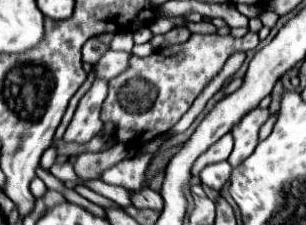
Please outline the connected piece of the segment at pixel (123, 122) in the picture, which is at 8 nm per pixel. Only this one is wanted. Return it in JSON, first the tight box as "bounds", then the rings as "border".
{"bounds":[100,33,258,143],"border":[[[194,33],[186,43],[156,49],[150,57],[132,57],[132,67],[116,79],[110,79],[110,91],[102,105],[100,119],[114,123],[114,137],[120,143],[134,143],[146,131],[150,131],[150,139],[154,139],[180,121],[180,117],[192,107],[194,99],[222,71],[226,59],[234,51],[250,51],[258,45],[258,41],[258,33],[248,33],[240,39],[232,35],[222,37],[218,33]]]}

